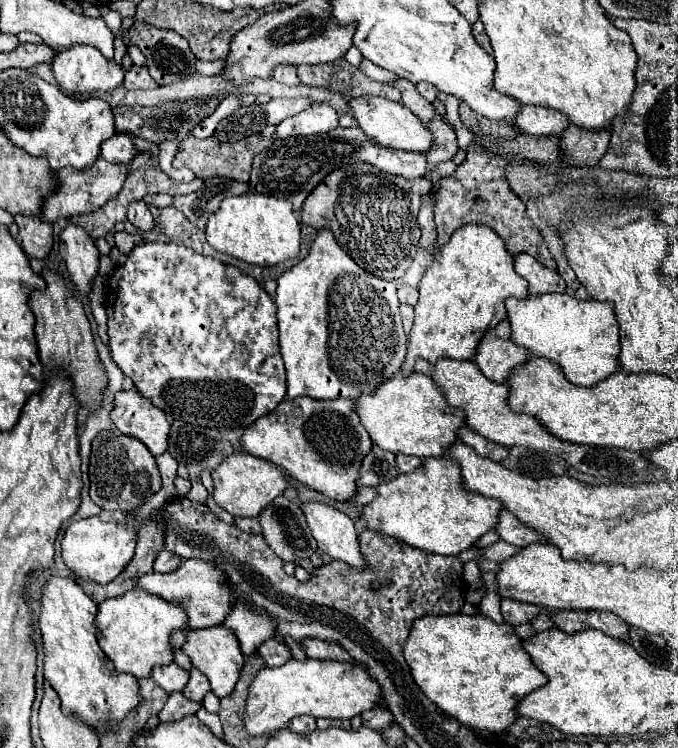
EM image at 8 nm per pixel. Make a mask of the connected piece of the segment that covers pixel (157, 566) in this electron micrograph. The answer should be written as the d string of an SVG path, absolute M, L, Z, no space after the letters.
M161 550L159 556L157 556L157 560L155 560L155 564L153 564L153 570L161 572L161 574L163 572L173 572L173 570L177 570L179 562L181 562L179 556L175 556L175 554L167 552L167 550Z

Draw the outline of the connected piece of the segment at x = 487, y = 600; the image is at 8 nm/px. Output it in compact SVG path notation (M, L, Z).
M485 576L485 580L487 580L489 594L483 596L483 600L481 600L481 604L479 604L479 612L481 612L483 616L491 618L491 620L497 622L497 624L503 624L505 620L503 620L503 616L501 616L501 612L499 612L499 602L501 602L501 598L497 596L495 576Z

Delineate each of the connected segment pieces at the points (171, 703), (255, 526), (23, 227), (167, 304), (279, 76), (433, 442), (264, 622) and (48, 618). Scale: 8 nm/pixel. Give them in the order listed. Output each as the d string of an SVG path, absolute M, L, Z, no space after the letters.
M173 692L169 694L165 708L159 712L159 720L179 720L187 714L195 714L201 708L201 704L195 704L191 700L187 700L181 692Z
M235 518L235 526L245 530L245 532L253 532L253 534L261 532L261 526L259 526L257 518Z
M21 214L15 216L15 222L19 226L21 248L25 250L25 254L45 258L53 246L53 226L49 222L43 222L41 218L29 218Z
M147 242L139 244L127 254L127 262L119 266L111 280L109 280L109 294L107 294L107 334L109 334L109 350L113 362L129 376L139 390L141 396L153 402L153 406L161 408L169 420L185 420L195 426L209 426L209 428L227 428L227 430L243 430L253 424L257 418L271 412L283 398L285 398L285 368L279 354L279 332L277 332L277 308L267 292L251 278L239 272L235 266L227 266L215 258L205 258L195 254L193 250L177 244L165 242Z
M279 66L279 68L275 68L273 78L277 82L281 82L281 84L287 84L287 86L301 84L301 80L297 78L297 68L295 66Z
M425 374L393 376L385 380L373 394L363 394L355 400L355 412L367 428L375 446L393 454L407 456L441 456L443 450L455 442L457 428L463 426L465 414L447 406L445 396Z
M233 606L229 614L231 616L223 620L223 626L235 632L245 658L255 654L259 644L275 634L273 624L265 618L265 614L249 612L247 606Z
M51 576L41 590L39 628L43 636L45 680L51 682L69 714L77 714L87 726L101 728L107 722L119 724L141 700L135 676L117 672L103 654L95 638L97 604L83 592L73 578Z

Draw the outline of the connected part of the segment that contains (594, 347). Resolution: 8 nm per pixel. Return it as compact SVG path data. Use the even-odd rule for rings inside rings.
M531 294L523 300L507 298L505 308L513 344L527 348L531 356L555 362L571 384L593 386L619 370L619 324L613 304L577 300L567 294Z

